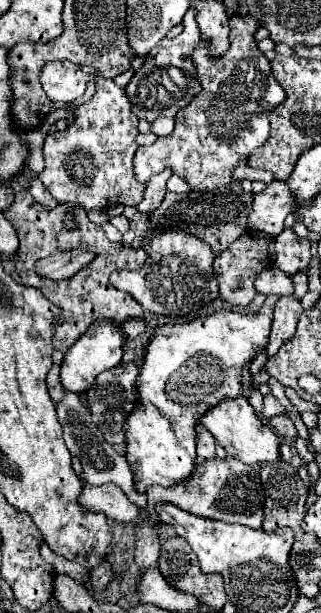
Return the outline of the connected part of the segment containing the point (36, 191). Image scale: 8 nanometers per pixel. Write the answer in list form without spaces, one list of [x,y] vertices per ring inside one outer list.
[[[35,178],[35,180],[31,180],[31,186],[29,186],[29,192],[31,192],[31,196],[39,202],[39,204],[43,204],[47,210],[51,210],[51,208],[55,208],[59,202],[49,194],[49,190]]]

